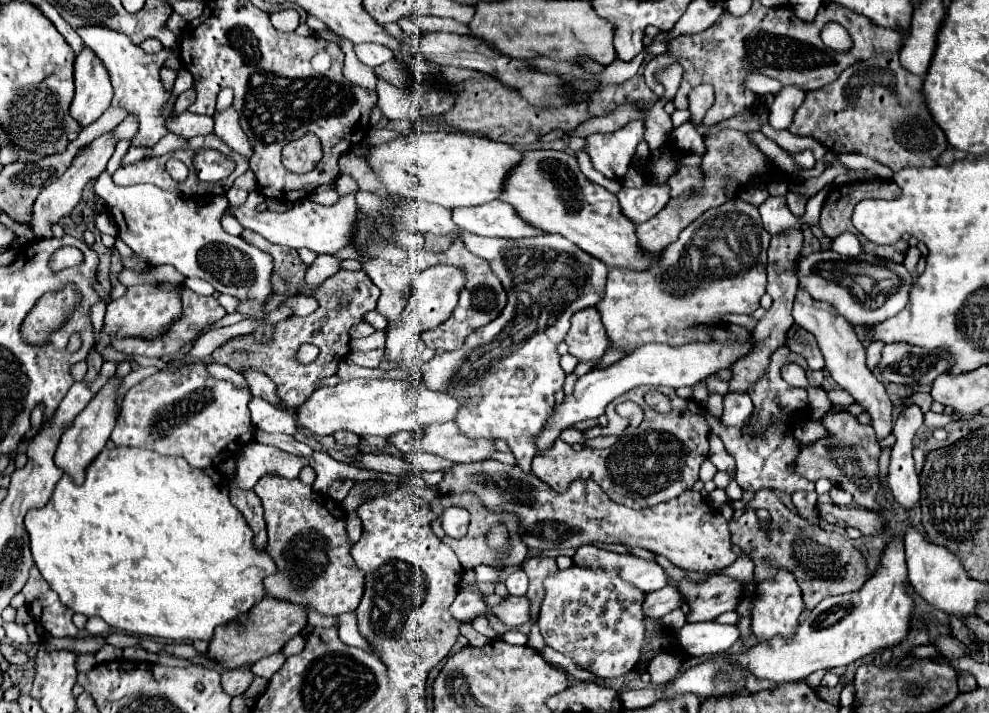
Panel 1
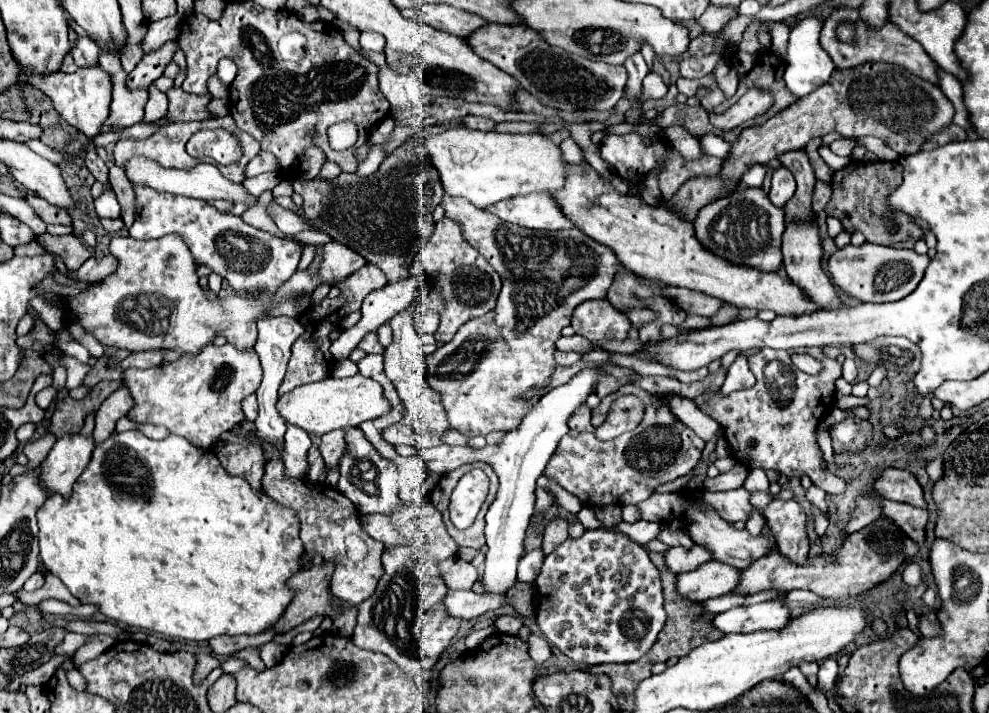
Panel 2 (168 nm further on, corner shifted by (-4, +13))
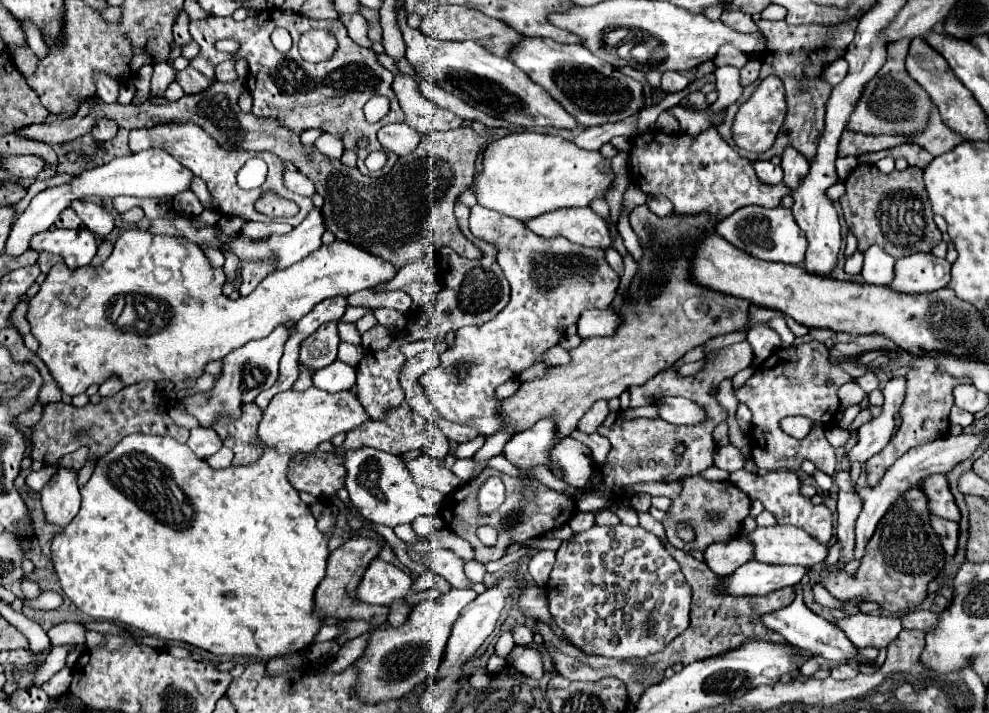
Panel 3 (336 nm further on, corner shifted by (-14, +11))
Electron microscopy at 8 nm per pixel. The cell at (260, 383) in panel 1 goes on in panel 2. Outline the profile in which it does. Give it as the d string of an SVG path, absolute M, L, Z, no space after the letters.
M114 236L110 242L110 252L118 258L118 270L106 280L96 282L92 288L68 300L68 312L76 318L86 332L94 334L102 344L128 348L132 352L158 350L158 348L178 348L182 352L198 352L212 342L216 334L224 334L230 344L240 350L254 348L256 344L256 320L264 316L270 306L272 314L284 314L298 318L300 308L296 306L296 296L312 292L318 282L326 280L336 284L344 280L366 260L352 248L330 242L324 246L324 260L320 264L318 278L312 278L306 270L296 272L286 280L274 296L252 298L252 296L232 296L210 302L198 284L196 262L190 250L178 236L162 236L158 240L134 240L130 236Z

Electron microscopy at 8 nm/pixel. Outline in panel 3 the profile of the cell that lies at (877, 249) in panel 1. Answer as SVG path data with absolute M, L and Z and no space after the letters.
M858 166L848 178L846 178L846 194L840 198L840 206L844 212L844 220L850 228L850 232L856 236L858 240L858 250L866 252L872 244L878 244L880 248L884 248L890 256L894 258L904 258L904 256L912 256L916 252L930 252L940 240L942 240L942 232L936 228L934 224L934 214L932 214L932 206L928 204L928 194L924 188L924 180L922 180L922 170L908 166L906 170L892 170L890 174L880 174L876 168L872 170L866 166Z

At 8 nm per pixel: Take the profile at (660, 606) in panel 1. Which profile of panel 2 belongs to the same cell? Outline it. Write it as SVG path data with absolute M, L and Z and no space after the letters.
M714 560L698 566L696 570L676 576L676 592L688 600L700 602L706 598L730 594L738 584L738 570Z

